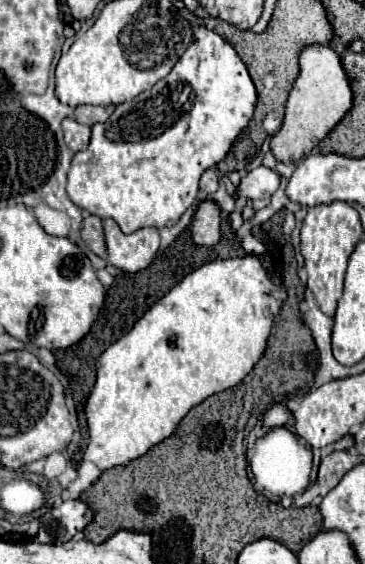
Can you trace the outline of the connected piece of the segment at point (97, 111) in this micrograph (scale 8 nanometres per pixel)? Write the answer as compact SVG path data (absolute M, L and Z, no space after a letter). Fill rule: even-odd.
M78 106L74 112L74 118L80 124L88 124L94 126L96 122L106 122L110 116L110 112L104 106Z

